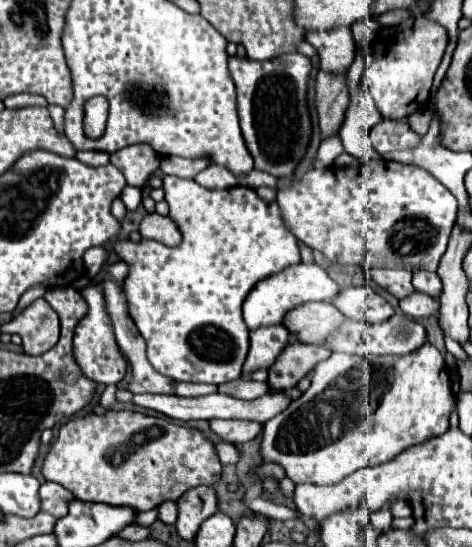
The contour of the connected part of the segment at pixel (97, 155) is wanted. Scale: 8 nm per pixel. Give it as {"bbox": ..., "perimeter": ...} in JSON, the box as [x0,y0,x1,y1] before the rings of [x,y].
{"bbox":[77,151,109,165],"perimeter":[[[77,151],[77,159],[85,165],[107,165],[109,153],[103,151]]]}

